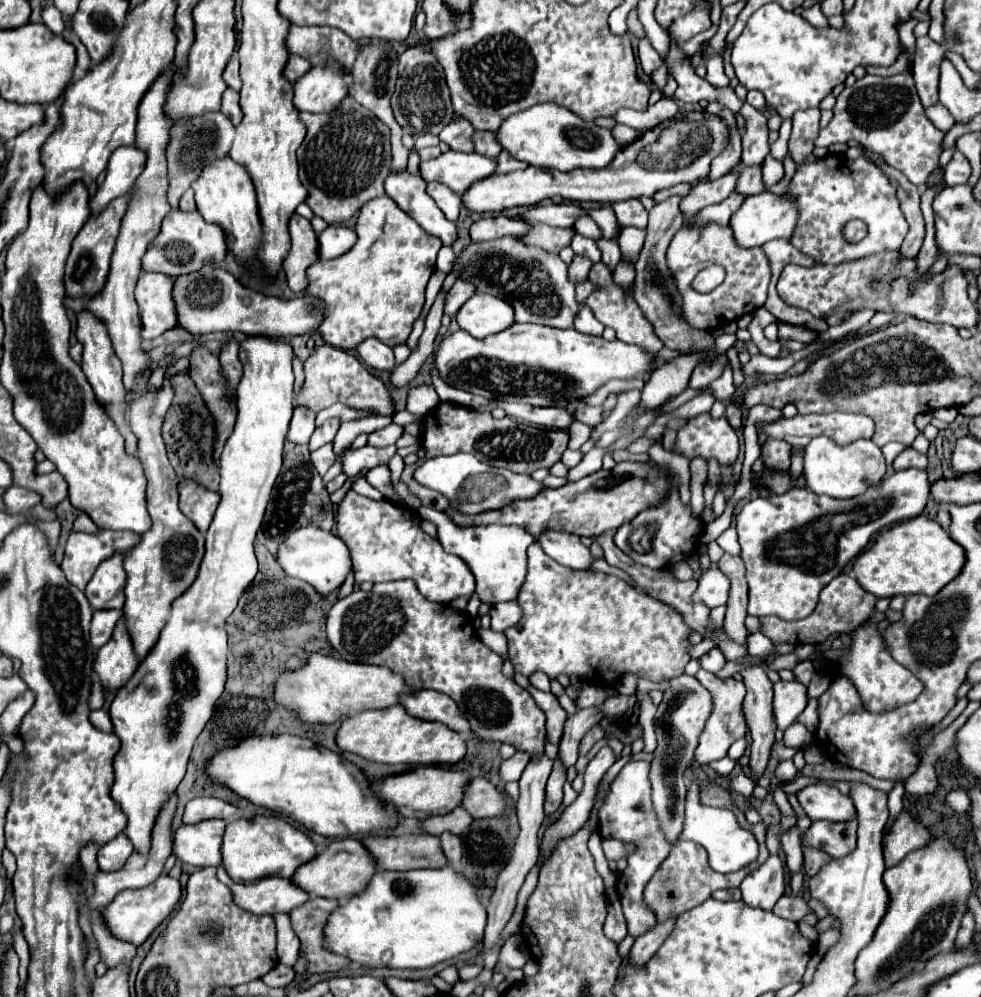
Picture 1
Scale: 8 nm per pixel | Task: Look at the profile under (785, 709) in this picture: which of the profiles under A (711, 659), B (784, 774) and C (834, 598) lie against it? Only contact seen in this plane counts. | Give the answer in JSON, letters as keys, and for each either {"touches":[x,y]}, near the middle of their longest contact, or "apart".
{"A":"apart","B":"apart","C":"apart"}

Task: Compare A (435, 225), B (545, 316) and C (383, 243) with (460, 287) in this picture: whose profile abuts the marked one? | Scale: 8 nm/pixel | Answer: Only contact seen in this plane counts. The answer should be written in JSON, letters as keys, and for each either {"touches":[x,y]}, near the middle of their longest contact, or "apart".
{"A":"apart","B":{"touches":[472,281]},"C":"apart"}

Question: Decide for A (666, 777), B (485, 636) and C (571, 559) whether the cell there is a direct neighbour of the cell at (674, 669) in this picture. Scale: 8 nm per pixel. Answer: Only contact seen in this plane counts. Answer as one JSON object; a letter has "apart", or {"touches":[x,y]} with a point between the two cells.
{"A":{"touches":[677,675]},"B":{"touches":[506,643]},"C":{"touches":[557,561]}}

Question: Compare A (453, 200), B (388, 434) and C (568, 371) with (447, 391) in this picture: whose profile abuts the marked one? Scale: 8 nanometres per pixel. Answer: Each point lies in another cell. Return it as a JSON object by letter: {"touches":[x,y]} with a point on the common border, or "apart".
{"A":"apart","B":"apart","C":{"touches":[457,386]}}

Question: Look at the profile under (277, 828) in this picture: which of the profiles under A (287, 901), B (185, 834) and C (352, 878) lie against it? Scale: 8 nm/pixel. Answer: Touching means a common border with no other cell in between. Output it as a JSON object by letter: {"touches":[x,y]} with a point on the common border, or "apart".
{"A":{"touches":[254,880]},"B":{"touches":[221,843]},"C":{"touches":[302,864]}}

